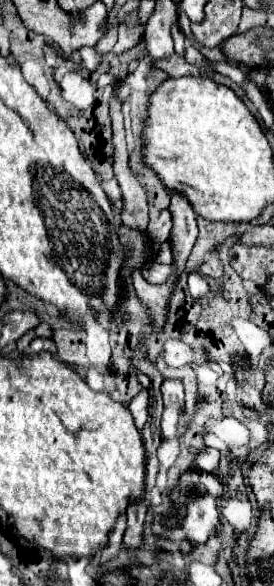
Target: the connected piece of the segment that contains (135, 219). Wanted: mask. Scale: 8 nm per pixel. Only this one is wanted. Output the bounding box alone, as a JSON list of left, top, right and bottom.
[111,102,149,230]

